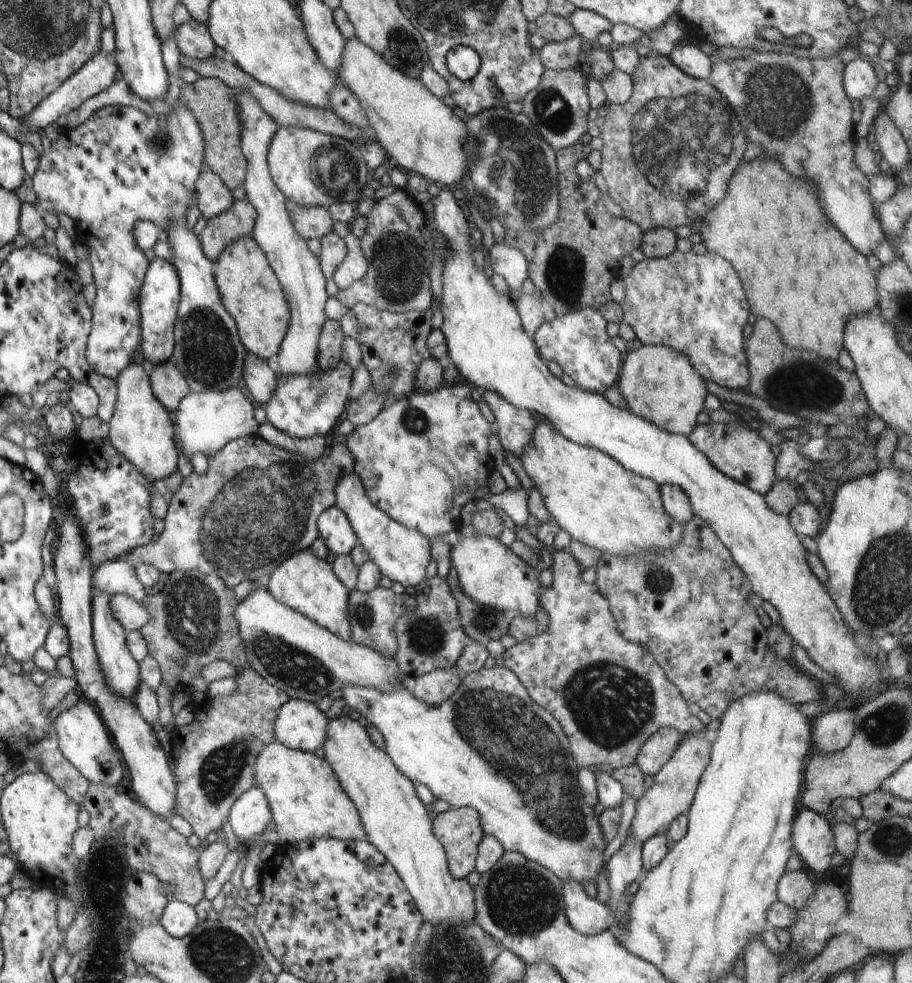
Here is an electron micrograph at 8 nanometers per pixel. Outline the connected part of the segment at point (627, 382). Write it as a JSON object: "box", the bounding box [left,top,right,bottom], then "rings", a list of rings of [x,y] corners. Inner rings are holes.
{"box":[617,345,708,437],"rings":[[[643,345],[638,349],[629,348],[625,355],[617,385],[627,409],[666,432],[688,437],[697,426],[696,418],[705,409],[704,400],[708,395],[700,373],[692,368],[684,354],[668,346]]]}

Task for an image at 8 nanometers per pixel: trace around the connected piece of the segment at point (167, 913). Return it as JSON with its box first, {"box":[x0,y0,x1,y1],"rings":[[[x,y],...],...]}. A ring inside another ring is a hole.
{"box":[160,899,199,939],"rings":[[[178,899],[168,901],[160,916],[160,925],[174,939],[190,934],[199,922],[195,908]]]}

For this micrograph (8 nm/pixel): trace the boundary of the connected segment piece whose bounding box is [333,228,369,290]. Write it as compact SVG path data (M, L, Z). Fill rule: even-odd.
M351 228L343 240L347 246L347 255L344 262L338 266L333 274L334 282L342 290L350 288L354 282L360 280L369 267L360 241Z

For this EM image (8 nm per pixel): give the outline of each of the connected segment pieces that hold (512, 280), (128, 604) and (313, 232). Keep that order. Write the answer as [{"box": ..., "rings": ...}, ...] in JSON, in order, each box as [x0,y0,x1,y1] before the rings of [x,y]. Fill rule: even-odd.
[{"box":[487,241,528,298],"rings":[[[502,241],[494,244],[487,257],[494,273],[504,276],[513,298],[520,296],[522,284],[528,277],[528,261],[524,253]]]},{"box":[112,595,151,632],"rings":[[[112,595],[112,614],[122,624],[125,632],[139,631],[151,620],[148,610],[140,602],[126,595]]]},{"box":[285,199,332,241],"rings":[[[287,199],[285,206],[294,230],[306,241],[332,232],[332,216],[324,206],[300,206],[292,199]]]}]

